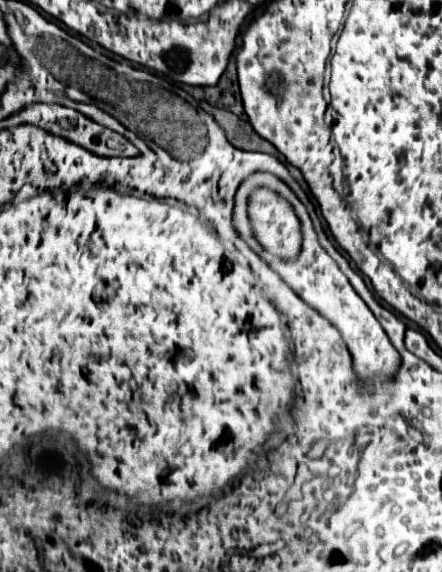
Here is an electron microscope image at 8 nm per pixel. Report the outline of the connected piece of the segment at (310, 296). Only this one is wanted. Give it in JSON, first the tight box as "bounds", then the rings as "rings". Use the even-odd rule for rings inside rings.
{"bounds":[232,171,400,379],"rings":[[[258,171],[258,173],[252,173],[250,177],[246,177],[238,191],[236,191],[236,197],[234,197],[234,213],[232,213],[232,221],[234,221],[234,229],[238,231],[238,235],[252,247],[254,253],[258,253],[280,277],[282,281],[300,297],[304,299],[310,307],[314,307],[322,317],[326,317],[342,335],[342,341],[344,345],[348,347],[350,351],[350,357],[352,357],[352,371],[354,375],[358,375],[360,379],[372,379],[372,377],[378,377],[378,379],[394,379],[396,377],[396,371],[400,367],[400,355],[398,351],[394,349],[394,345],[390,343],[388,335],[384,333],[382,325],[378,323],[378,319],[372,315],[372,311],[368,309],[368,305],[358,297],[358,293],[352,289],[350,281],[346,279],[346,275],[338,269],[336,261],[322,249],[322,245],[318,243],[318,237],[316,237],[316,231],[314,231],[314,225],[310,221],[310,215],[304,207],[304,203],[294,195],[294,191],[282,181],[278,179],[276,175],[272,173],[264,173],[264,171]],[[256,187],[270,187],[274,191],[278,191],[280,195],[284,195],[298,219],[302,221],[302,235],[304,235],[304,249],[300,253],[300,259],[294,259],[294,261],[282,261],[282,259],[276,259],[274,255],[270,255],[268,251],[264,251],[256,239],[252,237],[252,231],[250,231],[250,223],[248,223],[248,217],[246,217],[246,201],[248,201],[248,195],[256,189]]]}

